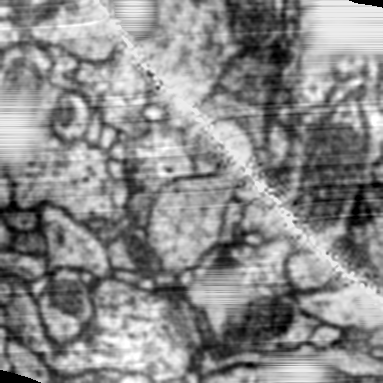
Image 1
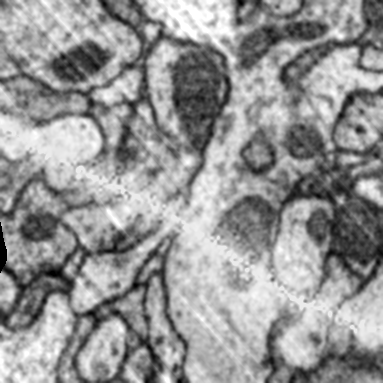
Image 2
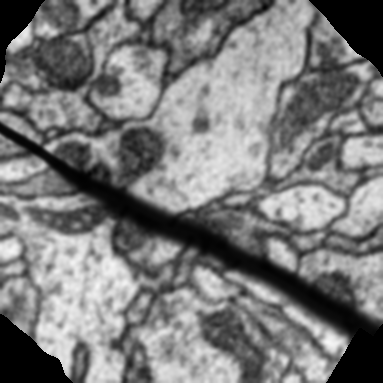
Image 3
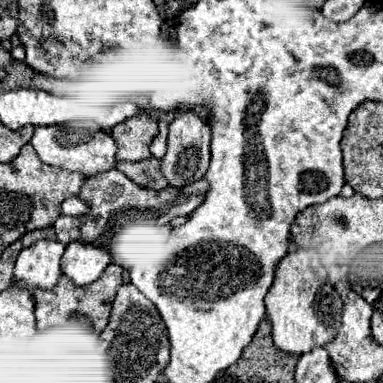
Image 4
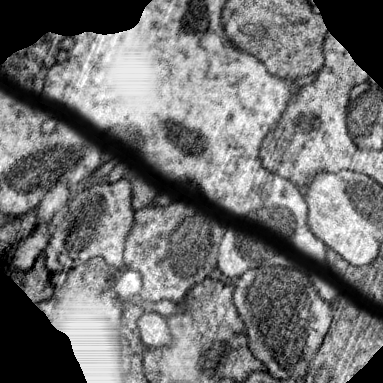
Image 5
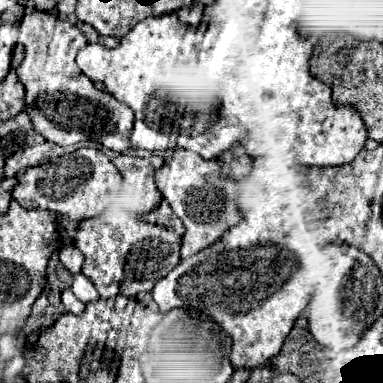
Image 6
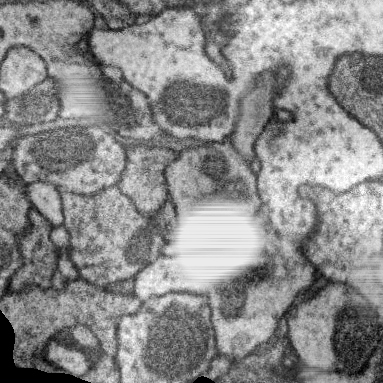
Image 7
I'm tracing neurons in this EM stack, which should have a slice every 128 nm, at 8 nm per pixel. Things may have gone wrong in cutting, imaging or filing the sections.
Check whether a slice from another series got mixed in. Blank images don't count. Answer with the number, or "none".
1

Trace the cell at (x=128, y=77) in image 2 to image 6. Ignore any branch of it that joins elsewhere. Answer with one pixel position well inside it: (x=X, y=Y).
(x=25, y=159)

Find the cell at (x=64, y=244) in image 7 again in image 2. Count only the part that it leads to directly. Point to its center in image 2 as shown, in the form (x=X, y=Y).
(x=150, y=174)

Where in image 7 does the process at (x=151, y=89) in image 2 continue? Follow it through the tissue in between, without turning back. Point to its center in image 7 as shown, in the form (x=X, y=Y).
(x=214, y=188)

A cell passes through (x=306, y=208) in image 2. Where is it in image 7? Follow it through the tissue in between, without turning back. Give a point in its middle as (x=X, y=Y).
(x=334, y=331)

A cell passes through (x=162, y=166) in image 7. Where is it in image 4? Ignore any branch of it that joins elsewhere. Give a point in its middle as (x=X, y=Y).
(x=134, y=135)

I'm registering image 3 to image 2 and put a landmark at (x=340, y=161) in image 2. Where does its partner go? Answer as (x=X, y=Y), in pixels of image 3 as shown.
(x=47, y=126)

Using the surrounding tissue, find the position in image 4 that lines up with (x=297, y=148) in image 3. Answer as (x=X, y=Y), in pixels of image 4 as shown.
(x=121, y=314)

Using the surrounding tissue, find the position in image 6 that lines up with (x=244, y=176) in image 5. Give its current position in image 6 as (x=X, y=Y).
(x=271, y=202)

